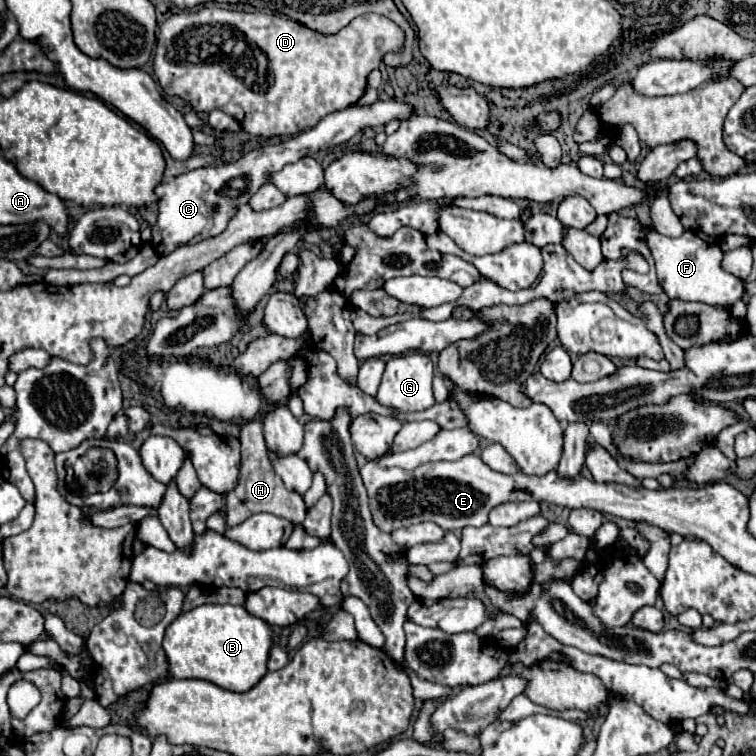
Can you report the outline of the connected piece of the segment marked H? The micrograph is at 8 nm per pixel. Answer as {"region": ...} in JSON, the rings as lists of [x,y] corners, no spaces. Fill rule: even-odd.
{"region":[[[245,421],[239,429],[239,441],[241,441],[241,475],[239,475],[237,487],[225,495],[227,527],[239,525],[251,515],[263,513],[263,511],[283,517],[293,525],[301,525],[307,513],[303,497],[295,491],[287,491],[285,485],[281,483],[281,477],[275,475],[273,465],[267,459],[267,445],[265,445],[263,427],[259,425],[259,421]]]}

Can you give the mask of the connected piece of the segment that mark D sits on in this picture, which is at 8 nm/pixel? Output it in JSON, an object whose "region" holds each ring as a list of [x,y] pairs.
{"region":[[[203,7],[197,13],[171,15],[161,25],[153,67],[163,91],[167,95],[179,95],[191,103],[197,113],[221,109],[237,119],[249,135],[283,137],[311,129],[325,115],[355,105],[367,87],[367,75],[379,67],[383,55],[401,53],[403,47],[403,29],[377,13],[359,15],[339,33],[323,35],[289,17]]]}

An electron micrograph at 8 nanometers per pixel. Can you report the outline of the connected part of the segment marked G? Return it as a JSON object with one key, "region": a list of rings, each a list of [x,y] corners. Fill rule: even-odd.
{"region":[[[425,353],[397,355],[397,357],[391,357],[387,361],[385,373],[383,373],[383,379],[381,379],[381,385],[379,385],[375,399],[383,407],[391,407],[393,411],[401,411],[401,413],[423,411],[423,409],[429,409],[435,405],[431,381],[433,381],[433,363]]]}

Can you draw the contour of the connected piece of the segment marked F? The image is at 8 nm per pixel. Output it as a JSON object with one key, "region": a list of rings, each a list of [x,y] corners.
{"region":[[[645,229],[647,243],[653,253],[655,265],[657,265],[657,277],[661,279],[661,285],[665,293],[671,299],[681,301],[699,301],[713,307],[729,309],[737,299],[743,297],[743,283],[741,279],[729,275],[727,271],[721,271],[721,239],[705,235],[703,231],[685,231],[681,237],[665,237],[657,233],[655,229]]]}

